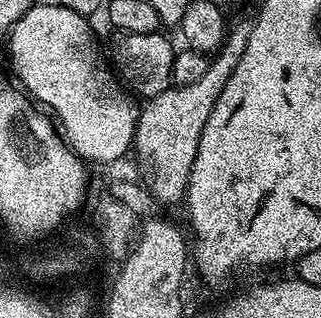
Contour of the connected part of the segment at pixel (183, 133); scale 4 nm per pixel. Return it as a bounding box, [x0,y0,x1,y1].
[132,20,253,205]

